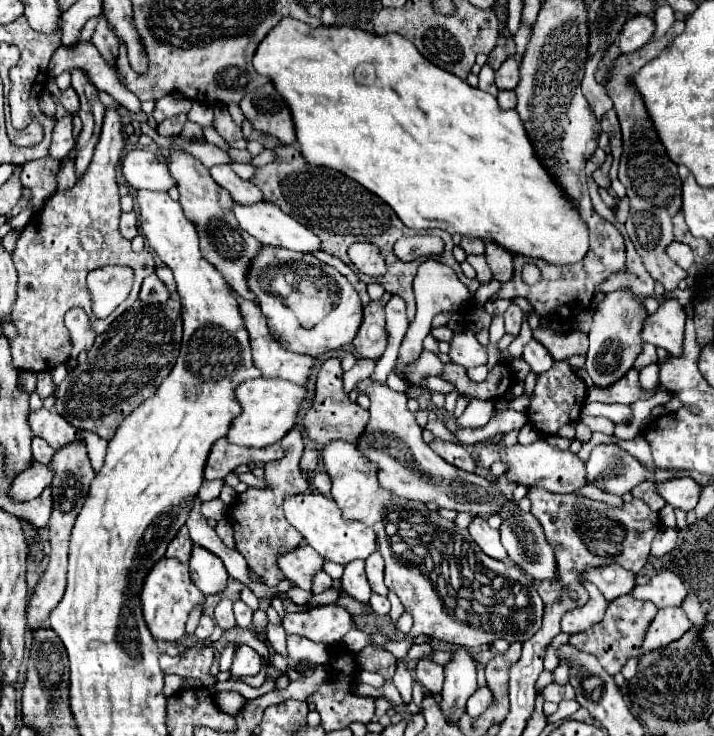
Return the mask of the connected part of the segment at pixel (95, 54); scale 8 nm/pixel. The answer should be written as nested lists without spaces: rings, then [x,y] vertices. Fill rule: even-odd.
[[[91,41],[75,43],[73,47],[59,47],[53,53],[51,63],[49,63],[49,73],[53,77],[61,75],[63,71],[73,71],[73,69],[81,69],[97,89],[107,91],[125,109],[129,109],[133,113],[141,111],[141,101],[119,83],[113,69],[101,57],[101,53],[95,49],[95,45]]]

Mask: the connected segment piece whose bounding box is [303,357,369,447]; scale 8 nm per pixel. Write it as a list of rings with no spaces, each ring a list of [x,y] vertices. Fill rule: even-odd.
[[[337,357],[327,359],[317,375],[315,381],[315,397],[311,407],[303,415],[303,433],[317,443],[319,447],[325,445],[325,441],[341,439],[349,443],[357,443],[357,437],[361,435],[361,429],[365,429],[365,421],[369,421],[369,411],[359,407],[349,399],[349,393],[343,389],[343,369],[341,361]]]

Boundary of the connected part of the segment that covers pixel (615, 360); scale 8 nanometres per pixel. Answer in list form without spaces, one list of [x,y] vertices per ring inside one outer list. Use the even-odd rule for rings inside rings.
[[[619,289],[619,291],[607,293],[607,297],[603,299],[603,303],[597,307],[593,315],[593,323],[589,329],[589,351],[587,351],[585,369],[595,387],[607,389],[633,367],[633,361],[637,359],[637,353],[643,343],[639,333],[641,333],[641,325],[645,317],[647,317],[645,307],[633,301],[631,291]]]

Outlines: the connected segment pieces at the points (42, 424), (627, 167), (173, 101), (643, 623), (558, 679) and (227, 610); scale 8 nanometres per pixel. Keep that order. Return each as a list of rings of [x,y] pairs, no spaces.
[[[37,409],[37,411],[29,411],[29,425],[33,435],[43,437],[53,449],[73,441],[73,439],[83,439],[79,435],[79,431],[69,425],[69,421],[65,417],[61,417],[59,413],[47,411],[47,409]]]
[[[675,23],[661,39],[651,39],[639,51],[621,55],[613,63],[611,75],[605,83],[607,93],[613,99],[613,109],[617,111],[621,131],[623,131],[623,155],[619,163],[619,181],[627,187],[627,197],[631,201],[631,213],[629,213],[625,227],[637,253],[641,255],[645,269],[651,273],[655,281],[663,283],[665,291],[677,289],[679,283],[687,277],[687,271],[681,269],[675,261],[671,261],[665,255],[665,247],[674,240],[673,215],[677,215],[682,207],[681,179],[677,175],[677,165],[669,161],[663,145],[657,141],[657,135],[653,135],[653,123],[649,121],[649,115],[645,113],[641,95],[629,83],[629,77],[637,73],[647,61],[657,57],[657,53],[661,53],[661,49],[665,49],[675,39],[675,35],[683,31],[683,27],[685,23]]]
[[[173,93],[173,95],[165,95],[165,97],[161,97],[157,101],[153,117],[155,117],[157,123],[161,123],[167,117],[173,117],[173,115],[179,115],[179,113],[187,113],[189,109],[191,109],[191,101],[187,97],[181,97],[181,95]]]
[[[631,595],[617,597],[617,599],[613,599],[607,605],[603,621],[597,623],[597,625],[593,625],[593,627],[589,627],[587,631],[573,633],[569,637],[569,645],[577,647],[583,653],[595,655],[599,659],[601,667],[609,675],[617,675],[621,671],[621,665],[625,663],[625,657],[631,657],[641,647],[645,629],[649,627],[649,621],[655,617],[655,613],[657,613],[657,607],[651,601],[637,601]]]
[[[561,659],[559,665],[557,665],[557,669],[553,671],[553,675],[555,675],[555,683],[559,683],[559,685],[569,683],[569,661]]]
[[[221,599],[219,605],[215,607],[215,621],[217,621],[217,625],[219,625],[223,631],[235,627],[233,609],[231,609],[231,601],[229,601],[229,599]]]

